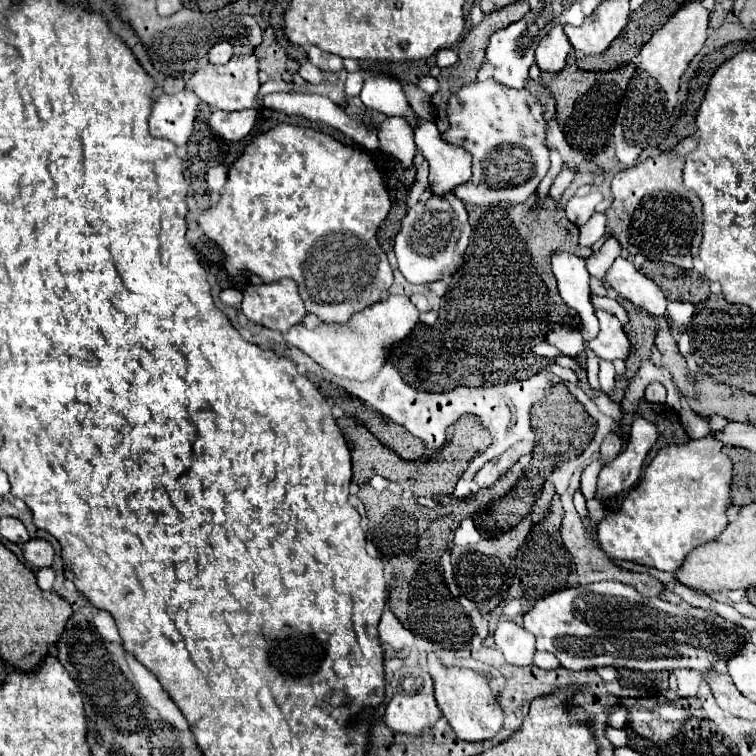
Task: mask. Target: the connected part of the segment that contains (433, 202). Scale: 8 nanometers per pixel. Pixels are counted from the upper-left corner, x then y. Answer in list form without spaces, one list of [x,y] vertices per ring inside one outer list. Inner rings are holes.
[[[452,194],[432,196],[426,204],[416,204],[402,220],[402,230],[396,236],[394,252],[398,258],[398,270],[412,284],[428,284],[452,276],[464,262],[464,252],[470,240],[470,222],[464,204]]]

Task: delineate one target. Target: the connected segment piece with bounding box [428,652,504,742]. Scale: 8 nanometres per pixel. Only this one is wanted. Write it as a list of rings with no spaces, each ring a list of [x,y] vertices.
[[[428,652],[428,664],[430,664],[430,676],[434,680],[436,702],[442,710],[442,714],[448,718],[454,732],[466,742],[490,740],[502,728],[504,714],[502,714],[500,706],[496,704],[496,696],[490,692],[486,680],[474,670],[442,666],[442,662],[438,660],[438,656],[434,652]]]

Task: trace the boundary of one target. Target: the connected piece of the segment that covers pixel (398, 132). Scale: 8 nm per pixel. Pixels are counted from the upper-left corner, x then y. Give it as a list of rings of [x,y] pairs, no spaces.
[[[404,116],[386,118],[380,126],[378,140],[380,140],[382,152],[398,158],[404,168],[410,166],[416,154],[416,144],[414,144],[412,128],[408,128],[408,120],[404,120]]]

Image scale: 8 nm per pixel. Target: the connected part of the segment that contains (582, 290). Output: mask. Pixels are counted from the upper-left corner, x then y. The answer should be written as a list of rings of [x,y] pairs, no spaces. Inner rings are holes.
[[[554,252],[552,254],[552,270],[558,280],[558,292],[562,300],[574,308],[580,316],[582,336],[584,340],[592,340],[598,336],[598,318],[594,314],[594,306],[590,304],[590,288],[588,280],[590,274],[584,266],[584,260],[568,254],[568,252]]]

